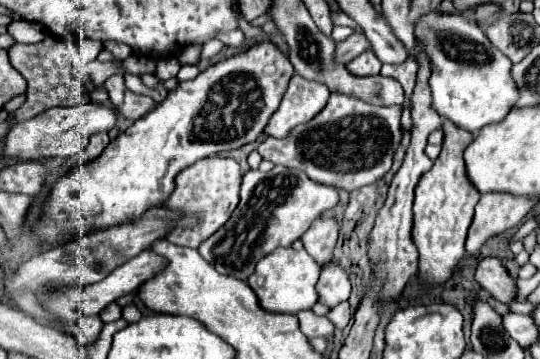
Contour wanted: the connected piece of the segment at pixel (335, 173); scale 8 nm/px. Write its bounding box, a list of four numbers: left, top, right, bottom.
[258,92,402,192]

